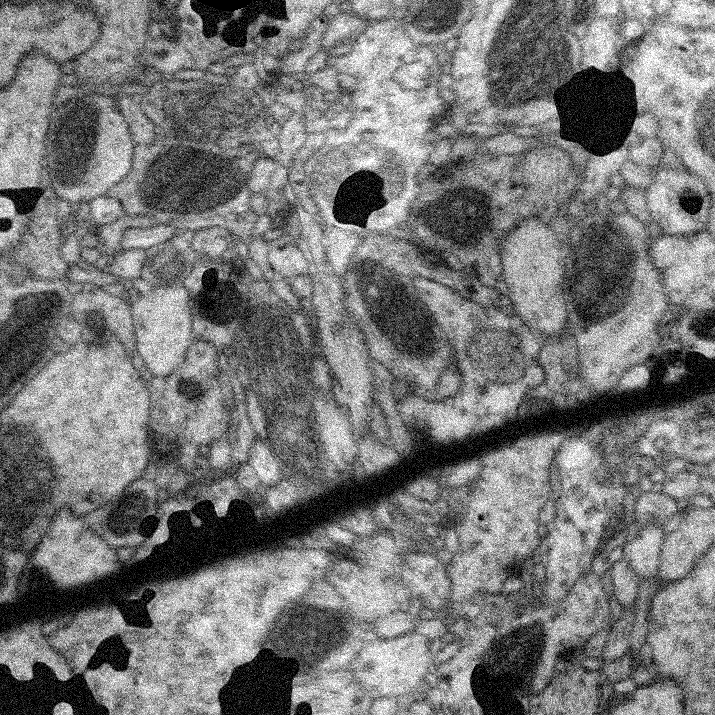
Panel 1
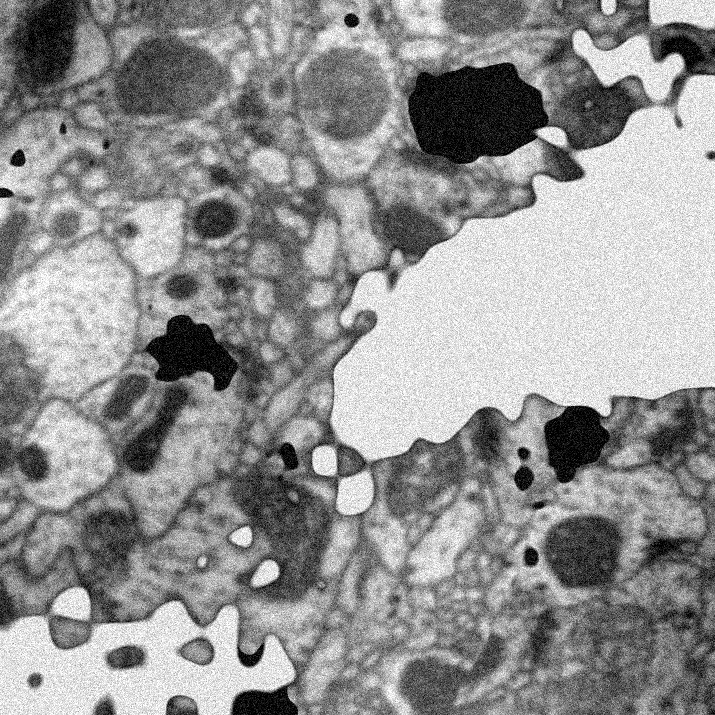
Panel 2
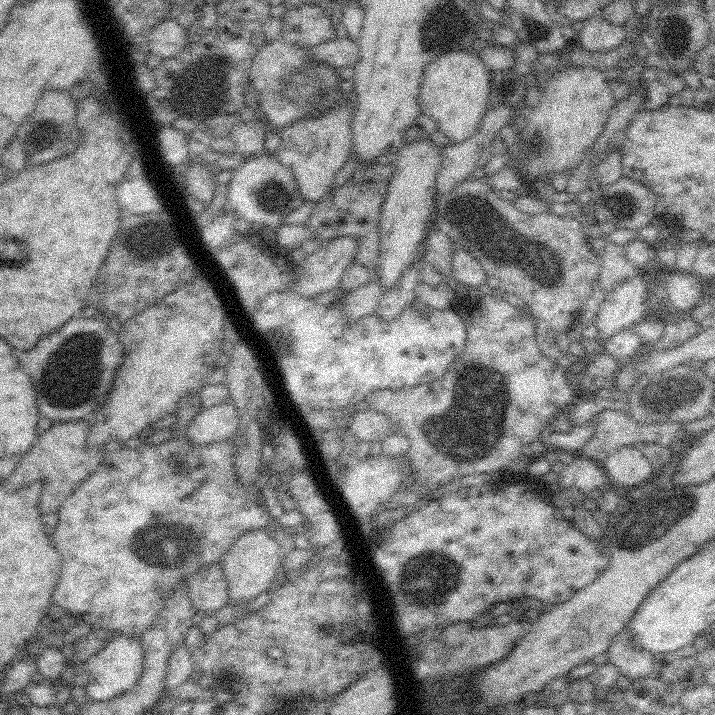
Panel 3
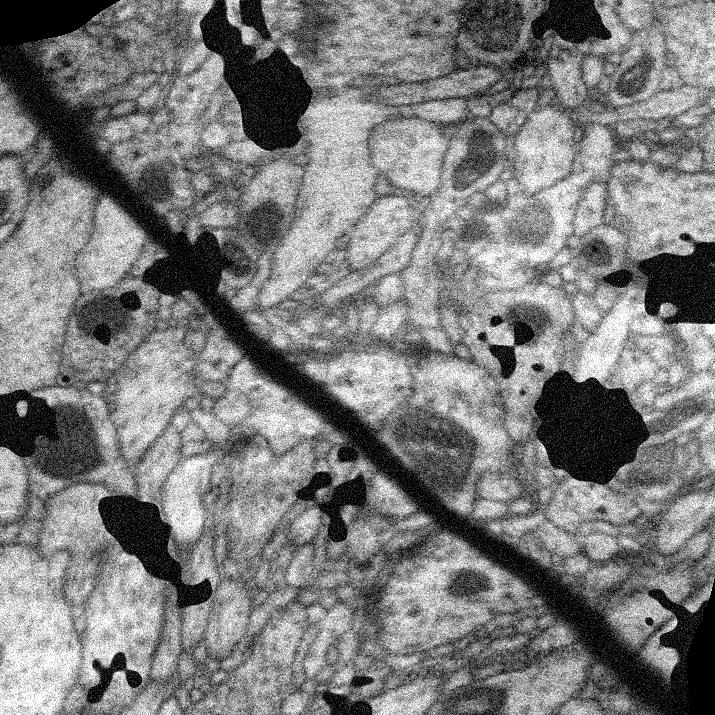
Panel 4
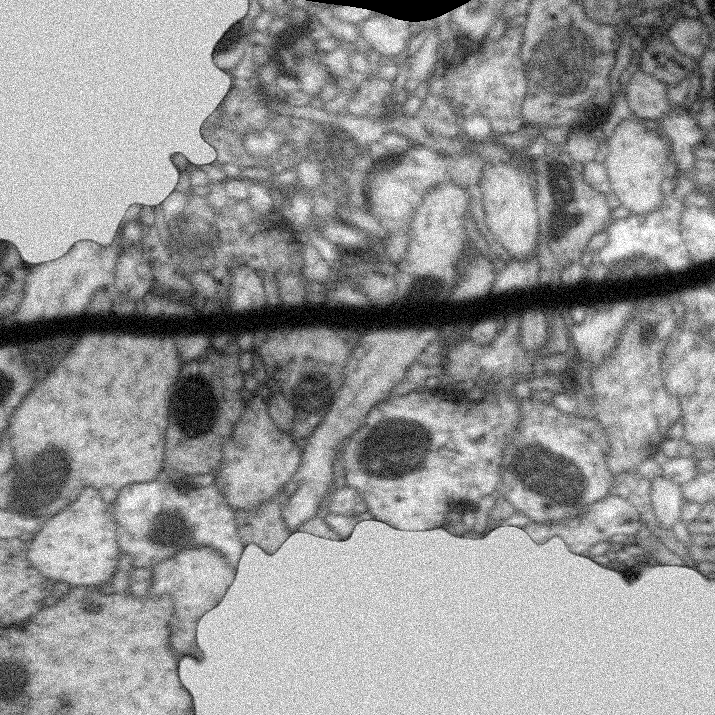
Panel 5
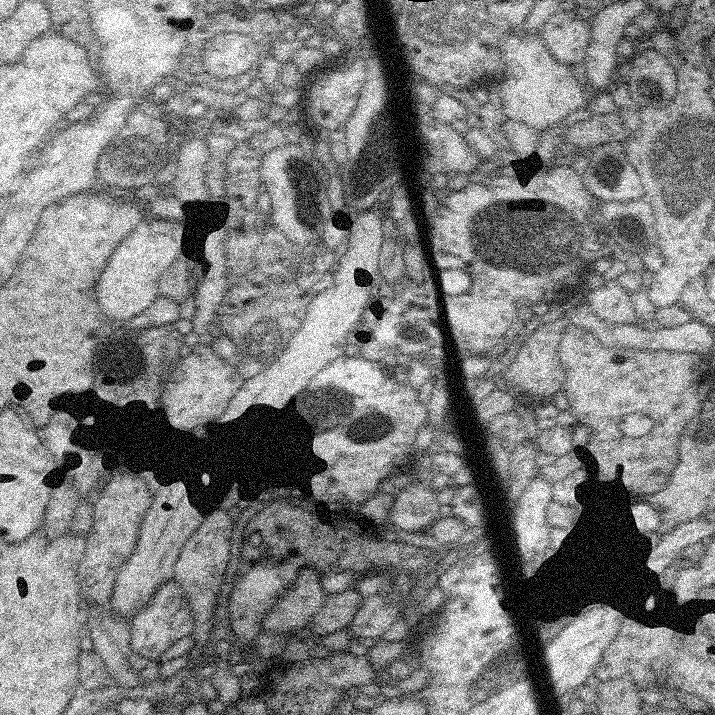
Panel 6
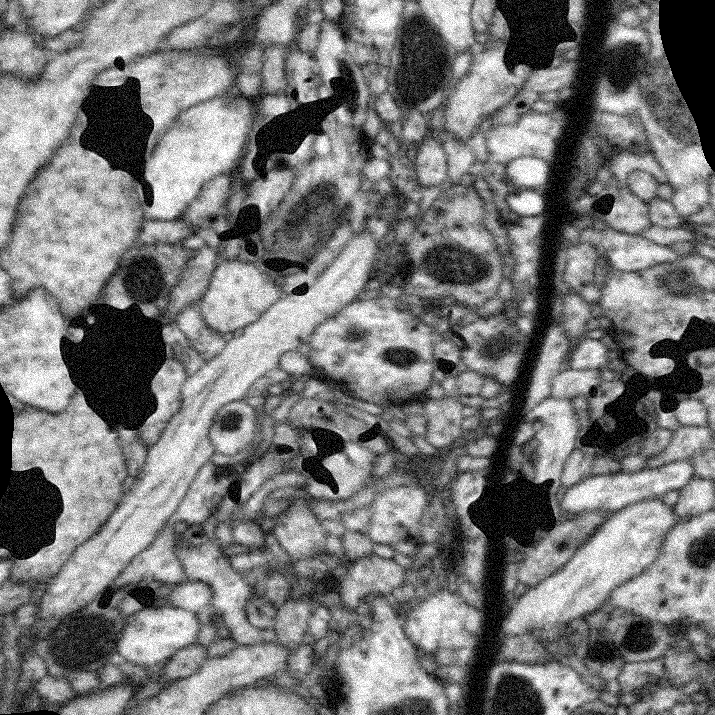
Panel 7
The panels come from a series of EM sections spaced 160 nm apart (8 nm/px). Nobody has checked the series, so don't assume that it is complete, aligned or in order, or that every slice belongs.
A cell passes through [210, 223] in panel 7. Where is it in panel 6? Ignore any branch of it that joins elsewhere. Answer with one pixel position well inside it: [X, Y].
[176, 285]

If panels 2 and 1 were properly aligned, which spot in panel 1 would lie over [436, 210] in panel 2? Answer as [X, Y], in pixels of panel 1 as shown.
[434, 312]

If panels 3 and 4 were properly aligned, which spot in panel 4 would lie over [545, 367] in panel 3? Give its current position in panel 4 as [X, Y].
[518, 440]

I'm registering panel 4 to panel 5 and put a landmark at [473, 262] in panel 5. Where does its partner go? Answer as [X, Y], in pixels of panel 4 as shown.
[333, 173]

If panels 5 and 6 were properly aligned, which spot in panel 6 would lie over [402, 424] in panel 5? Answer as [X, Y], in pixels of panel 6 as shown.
[332, 387]

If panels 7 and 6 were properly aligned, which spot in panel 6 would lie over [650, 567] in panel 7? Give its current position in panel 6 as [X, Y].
[630, 638]

